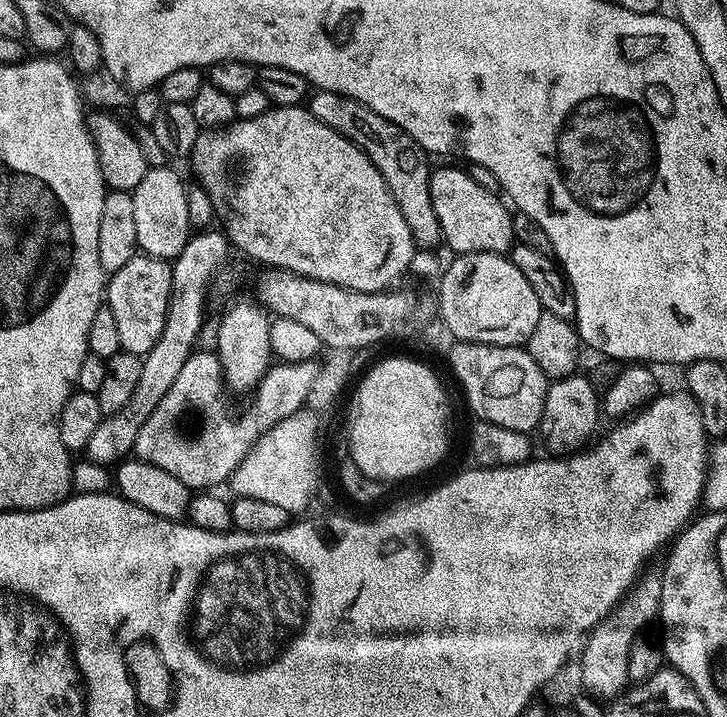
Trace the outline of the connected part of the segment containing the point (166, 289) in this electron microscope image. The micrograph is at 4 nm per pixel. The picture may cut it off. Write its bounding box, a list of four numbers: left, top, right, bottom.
[106,254,172,358]

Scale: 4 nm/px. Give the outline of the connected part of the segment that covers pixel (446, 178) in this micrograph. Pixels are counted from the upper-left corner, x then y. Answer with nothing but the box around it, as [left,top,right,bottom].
[428,167,514,254]

